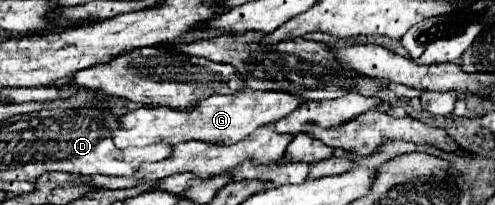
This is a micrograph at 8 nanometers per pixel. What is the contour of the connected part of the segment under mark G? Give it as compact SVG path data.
M243 88L243 90L237 90L235 94L225 94L225 96L215 94L211 98L205 98L203 102L197 102L189 110L169 110L169 106L147 106L119 118L121 128L113 132L113 142L117 148L147 146L159 140L165 140L169 144L179 144L185 140L231 144L247 138L249 134L255 132L255 128L263 124L271 124L285 118L301 104L303 100L287 92L275 92L275 90L263 92L263 90Z

